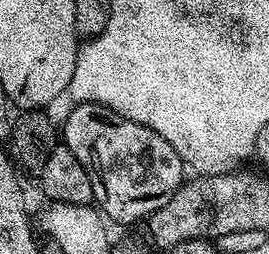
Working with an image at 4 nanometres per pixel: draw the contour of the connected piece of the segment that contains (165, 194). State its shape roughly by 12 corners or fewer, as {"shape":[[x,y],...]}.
{"shape":[[78,103],[60,133],[97,208],[141,222],[184,180],[152,127]]}

